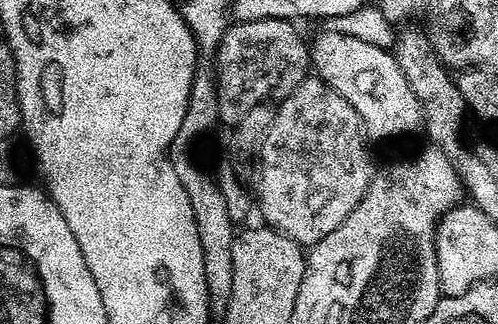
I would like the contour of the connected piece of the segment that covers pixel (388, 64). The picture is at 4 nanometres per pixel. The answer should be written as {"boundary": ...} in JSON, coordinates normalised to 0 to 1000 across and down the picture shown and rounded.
{"boundary":[[[653,96],[635,130],[624,130],[622,167],[633,235],[707,321],[737,407],[741,398],[755,423],[779,423],[809,404],[811,333],[833,327],[835,296],[787,157],[751,145],[751,133],[727,133],[727,120],[703,108]]]}

